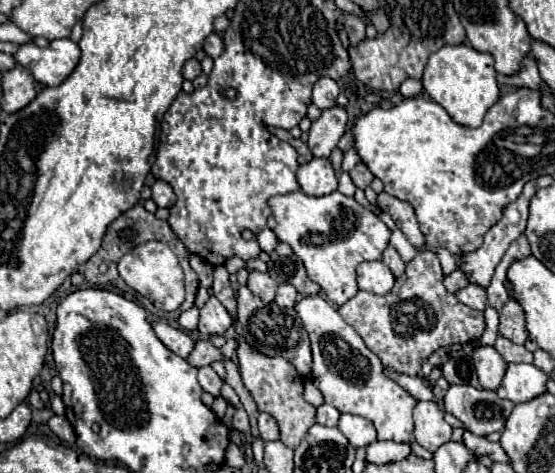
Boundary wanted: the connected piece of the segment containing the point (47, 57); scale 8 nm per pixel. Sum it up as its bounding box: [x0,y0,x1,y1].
[17,38,79,86]

